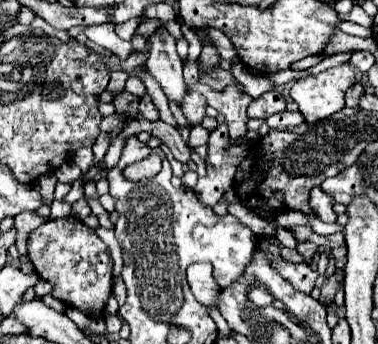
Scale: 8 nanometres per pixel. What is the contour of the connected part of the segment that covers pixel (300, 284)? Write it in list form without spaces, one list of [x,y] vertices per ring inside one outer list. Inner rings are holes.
[[[259,241],[257,247],[263,247],[267,251],[267,255],[271,257],[273,265],[277,267],[277,271],[301,293],[305,295],[311,295],[313,287],[315,287],[315,281],[319,277],[317,271],[313,271],[309,265],[293,265],[293,263],[287,263],[281,259],[281,253],[279,253],[279,247],[269,243],[269,241]]]

